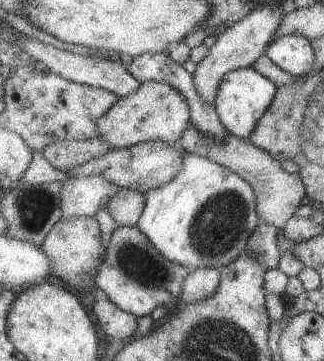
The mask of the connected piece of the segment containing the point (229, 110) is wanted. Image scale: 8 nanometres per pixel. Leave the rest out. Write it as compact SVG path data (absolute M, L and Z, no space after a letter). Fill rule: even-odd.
M252 66L229 72L223 78L223 84L221 84L221 88L217 92L217 100L215 100L221 122L226 126L228 132L231 132L237 138L249 141L251 134L255 132L255 128L259 124L259 120L263 118L265 112L273 104L277 91L277 84L260 72L257 72Z

